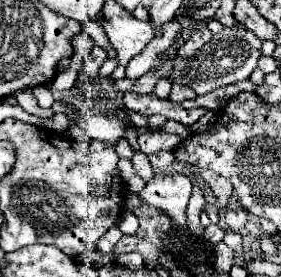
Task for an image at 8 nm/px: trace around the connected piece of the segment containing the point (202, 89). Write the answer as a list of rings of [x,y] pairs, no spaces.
[[[225,28],[223,32],[215,34],[205,48],[201,48],[193,58],[181,60],[175,58],[175,66],[169,72],[169,78],[175,84],[191,86],[197,94],[207,94],[217,88],[225,88],[237,80],[247,80],[251,72],[257,68],[259,56],[261,56],[262,41],[247,28]]]

